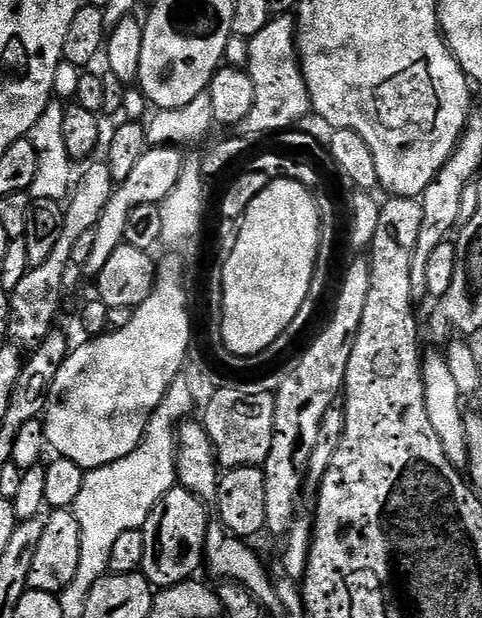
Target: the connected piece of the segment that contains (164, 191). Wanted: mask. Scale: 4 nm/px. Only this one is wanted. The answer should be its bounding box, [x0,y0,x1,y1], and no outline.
[86,147,186,278]

